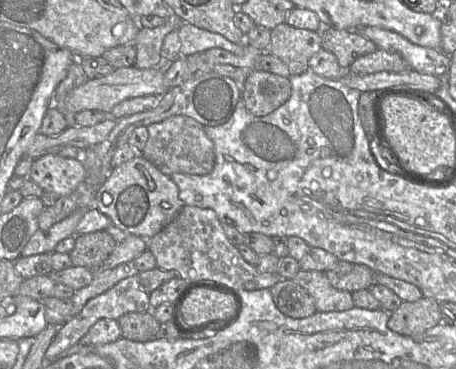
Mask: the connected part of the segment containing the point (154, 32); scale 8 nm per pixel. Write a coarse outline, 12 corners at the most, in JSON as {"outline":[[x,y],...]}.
{"outline":[[170,18],[156,28],[140,28],[133,44],[134,67],[162,64],[165,36],[176,30]]}

